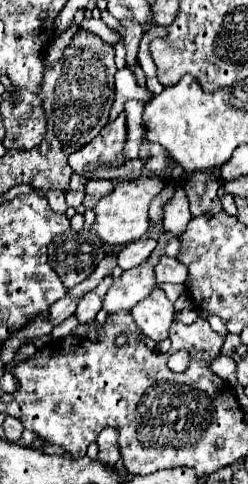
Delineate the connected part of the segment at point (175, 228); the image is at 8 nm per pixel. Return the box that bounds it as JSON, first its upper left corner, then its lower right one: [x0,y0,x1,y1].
[163,186,191,234]

